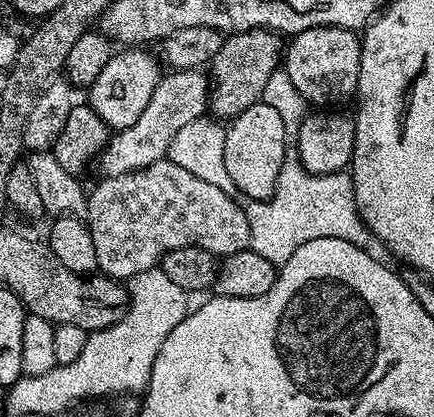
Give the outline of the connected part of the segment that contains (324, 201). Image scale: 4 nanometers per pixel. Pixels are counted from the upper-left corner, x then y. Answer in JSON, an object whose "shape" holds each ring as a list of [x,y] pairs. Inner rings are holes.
{"shape":[[[294,145],[284,150],[275,193],[268,199],[251,200],[245,211],[250,224],[251,250],[277,267],[288,261],[299,245],[306,245],[306,241],[314,237],[338,237],[375,256],[382,251],[380,240],[369,231],[360,215],[351,174],[347,170],[327,175],[312,174],[304,168]]]}

